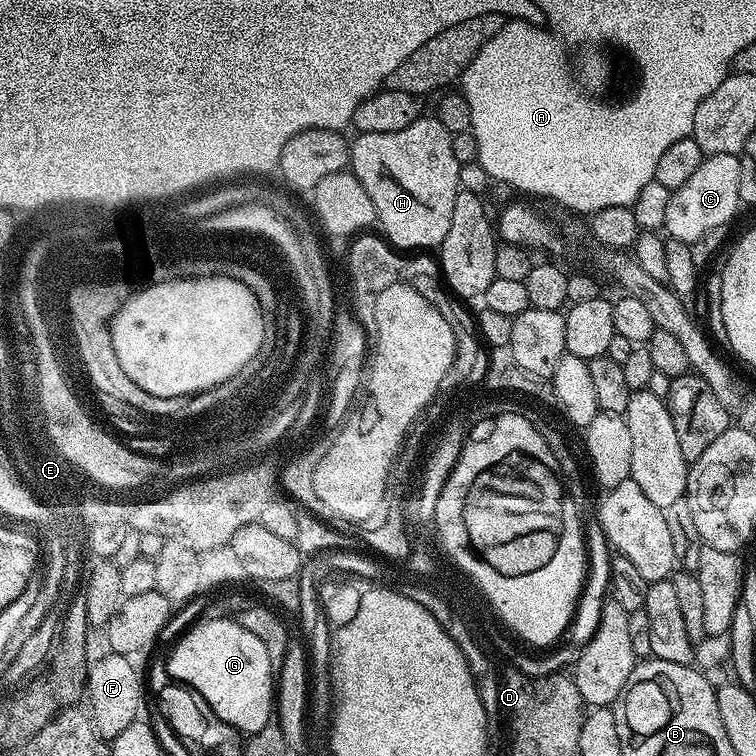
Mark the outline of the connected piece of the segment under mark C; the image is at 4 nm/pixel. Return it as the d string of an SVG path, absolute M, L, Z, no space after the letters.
M718 154L704 159L702 166L698 166L698 170L694 170L693 176L683 184L672 189L672 197L670 198L670 207L666 209L666 222L663 231L667 233L671 239L681 240L687 244L693 244L698 238L702 238L702 234L706 234L706 230L714 230L715 228L724 228L736 216L736 208L741 207L740 203L740 183L742 182L742 166L740 165L740 157L737 154Z

